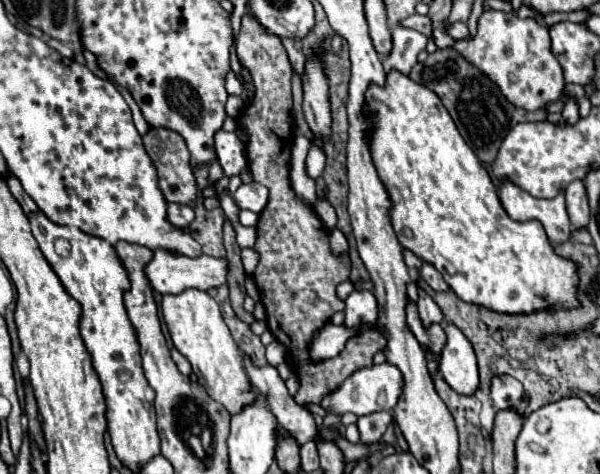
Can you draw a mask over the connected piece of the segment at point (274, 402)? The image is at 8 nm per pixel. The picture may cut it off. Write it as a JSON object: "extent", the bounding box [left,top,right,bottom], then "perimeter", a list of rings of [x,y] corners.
{"extent":[245,358,319,448],"perimeter":[[[245,358],[245,368],[251,378],[251,384],[267,396],[269,406],[273,414],[279,420],[279,426],[283,432],[287,432],[295,444],[301,448],[303,442],[311,442],[315,438],[315,430],[319,426],[313,420],[313,414],[301,406],[295,404],[295,400],[289,396],[285,382],[277,374],[277,368],[273,366],[263,366],[263,368],[253,368],[251,362]]]}

